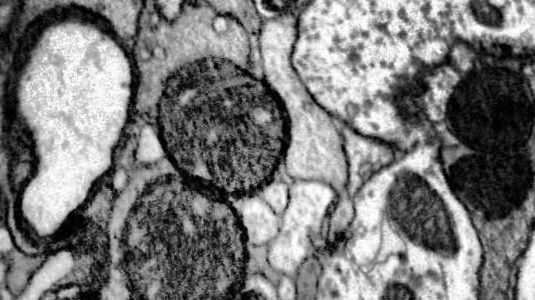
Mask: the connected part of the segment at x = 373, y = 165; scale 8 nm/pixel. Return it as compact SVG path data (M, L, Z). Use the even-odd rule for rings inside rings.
M350 125L342 127L342 135L344 135L344 151L348 157L348 165L350 165L348 193L354 195L360 189L360 185L376 169L382 169L384 165L388 165L394 159L396 147L392 143L384 143L380 139L360 135Z

